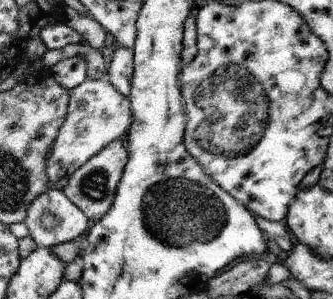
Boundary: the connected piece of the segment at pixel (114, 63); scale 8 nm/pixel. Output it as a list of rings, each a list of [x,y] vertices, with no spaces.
[[[117,45],[114,51],[106,52],[105,78],[124,97],[130,93],[130,80],[132,75],[132,50]]]

